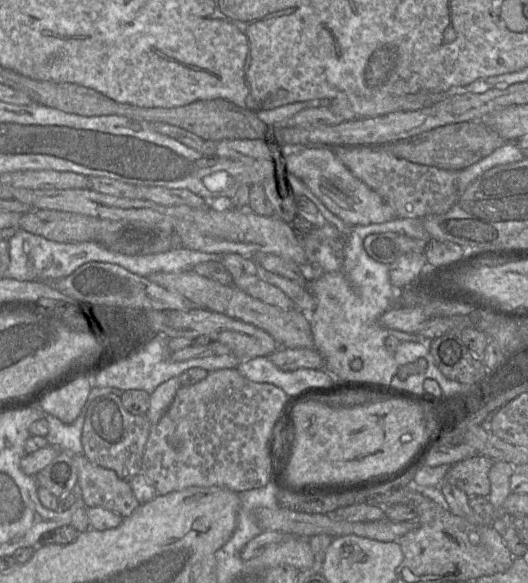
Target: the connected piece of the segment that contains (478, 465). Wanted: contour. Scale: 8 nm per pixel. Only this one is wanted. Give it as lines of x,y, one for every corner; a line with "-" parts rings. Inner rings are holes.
484,455
466,458
453,464
444,480
462,490
467,496
488,497
491,490
488,473
493,463
491,458

